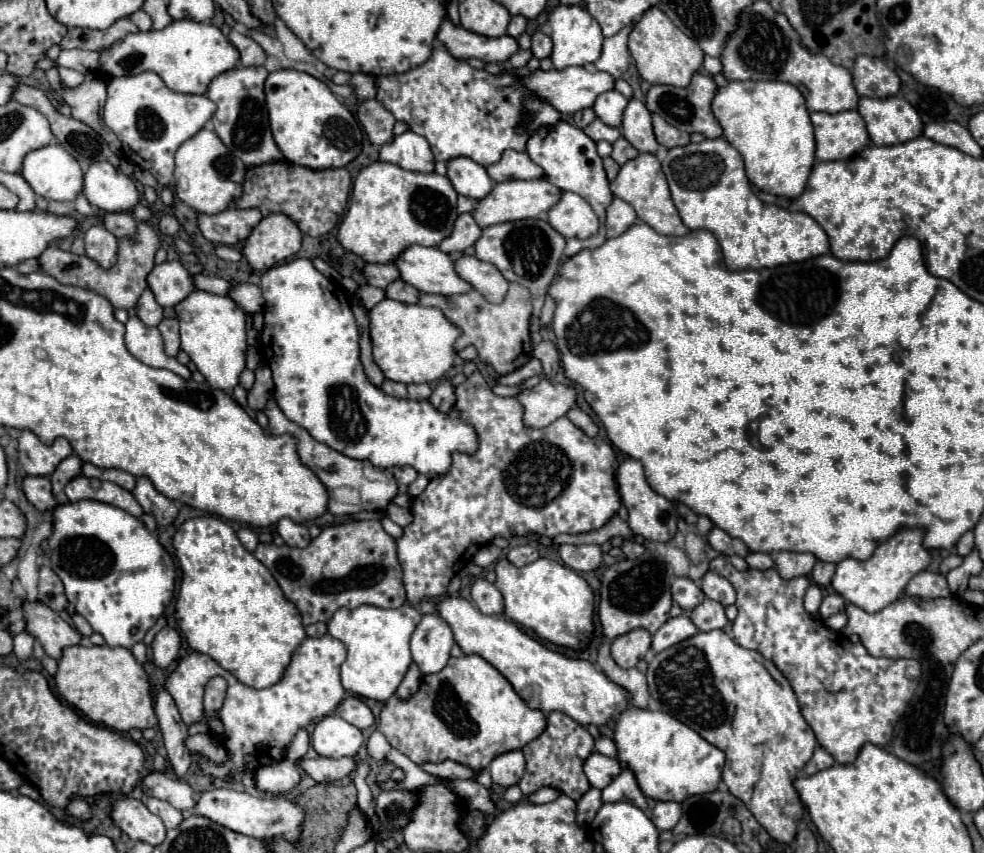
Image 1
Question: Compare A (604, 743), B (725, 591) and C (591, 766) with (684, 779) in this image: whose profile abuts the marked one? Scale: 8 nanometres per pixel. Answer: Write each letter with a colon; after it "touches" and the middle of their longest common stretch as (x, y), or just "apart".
A: touches (616, 747)
B: apart
C: touches (619, 761)

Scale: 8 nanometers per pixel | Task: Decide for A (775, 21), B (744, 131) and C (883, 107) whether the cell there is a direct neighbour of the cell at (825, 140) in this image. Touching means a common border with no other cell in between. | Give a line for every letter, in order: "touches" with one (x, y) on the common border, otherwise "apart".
A: touches (831, 112)
B: touches (814, 135)
C: touches (865, 126)

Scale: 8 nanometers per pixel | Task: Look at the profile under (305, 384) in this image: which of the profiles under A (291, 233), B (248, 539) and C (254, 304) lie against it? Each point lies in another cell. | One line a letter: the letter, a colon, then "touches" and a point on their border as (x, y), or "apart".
A: touches (277, 264)
B: apart
C: touches (263, 298)

